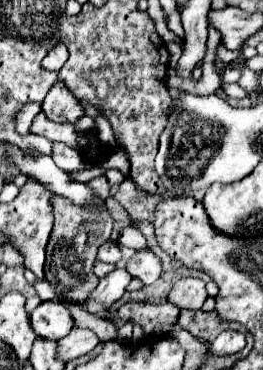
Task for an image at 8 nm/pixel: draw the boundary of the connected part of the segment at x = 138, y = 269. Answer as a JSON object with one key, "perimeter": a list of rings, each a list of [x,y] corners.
{"perimeter":[[[150,249],[136,251],[136,255],[126,263],[126,271],[130,271],[132,277],[142,279],[144,285],[152,285],[162,273],[162,261]]]}

